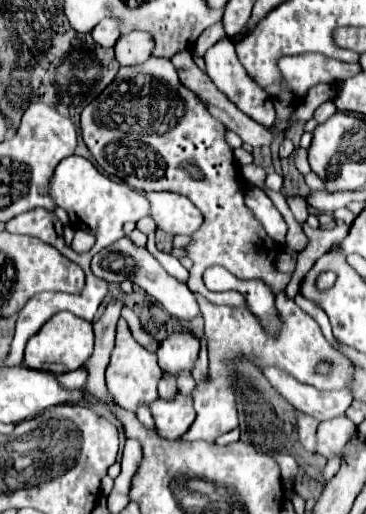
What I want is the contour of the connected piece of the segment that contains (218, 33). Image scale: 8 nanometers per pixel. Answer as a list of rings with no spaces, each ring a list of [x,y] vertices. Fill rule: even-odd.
[[[218,22],[218,24],[212,24],[200,38],[198,38],[198,42],[194,44],[194,52],[196,54],[204,54],[212,44],[216,44],[220,38],[224,38],[226,36],[226,32],[224,32],[224,26],[222,26],[222,22]]]

